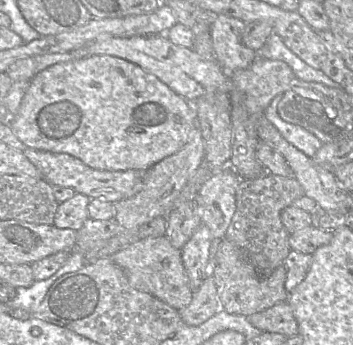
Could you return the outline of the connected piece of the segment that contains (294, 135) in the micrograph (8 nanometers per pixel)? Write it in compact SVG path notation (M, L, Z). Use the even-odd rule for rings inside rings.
M282 94L276 96L265 110L264 116L280 132L283 138L306 156L313 158L323 143L304 128L283 121L277 111Z

